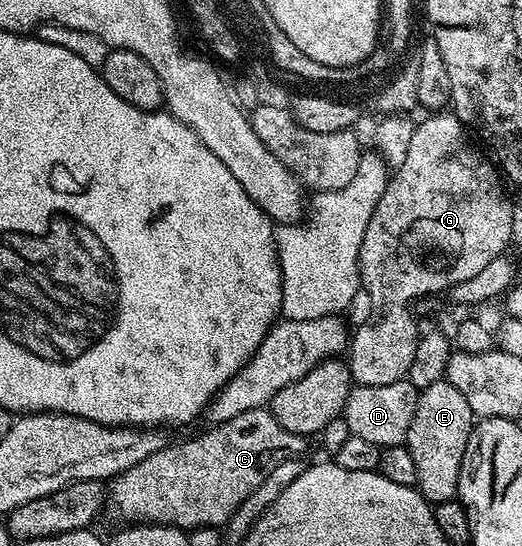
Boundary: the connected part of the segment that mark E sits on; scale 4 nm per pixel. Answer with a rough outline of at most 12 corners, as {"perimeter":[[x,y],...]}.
{"perimeter":[[450,382],[419,391],[405,445],[428,502],[458,495],[476,421]]}

